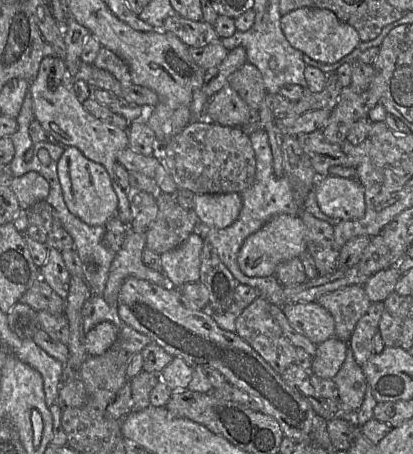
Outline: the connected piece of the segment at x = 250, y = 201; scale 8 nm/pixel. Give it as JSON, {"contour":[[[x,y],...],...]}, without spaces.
{"contour":[[[263,129],[253,131],[248,135],[248,137],[255,152],[256,173],[253,185],[240,193],[240,197],[242,199],[242,208],[238,218],[233,224],[223,229],[214,228],[198,222],[196,232],[198,232],[202,238],[206,238],[210,242],[220,261],[229,269],[239,284],[248,285],[255,288],[259,292],[260,298],[265,299],[270,304],[280,307],[286,305],[283,304],[282,291],[283,287],[287,287],[287,285],[280,283],[274,275],[266,277],[248,277],[239,269],[237,255],[244,241],[250,235],[257,232],[272,217],[279,214],[299,216],[299,214],[304,210],[311,213],[316,218],[326,221],[334,226],[337,222],[341,221],[336,221],[335,219],[328,217],[320,210],[316,199],[315,189],[308,193],[301,204],[294,199],[294,191],[292,190],[287,176],[277,177],[274,174],[273,154],[267,133]]]}

